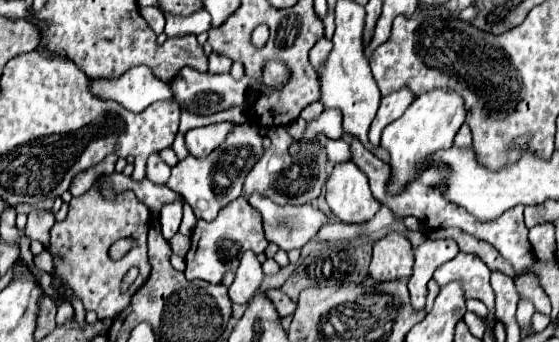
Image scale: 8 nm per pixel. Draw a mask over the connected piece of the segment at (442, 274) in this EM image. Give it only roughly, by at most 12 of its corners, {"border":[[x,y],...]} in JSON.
{"border":[[459,252],[433,280],[463,284],[467,298],[481,298],[495,324],[495,292],[487,264]]}

